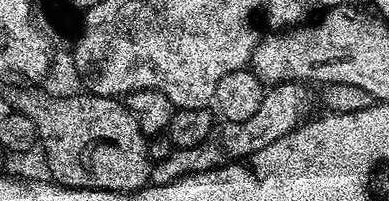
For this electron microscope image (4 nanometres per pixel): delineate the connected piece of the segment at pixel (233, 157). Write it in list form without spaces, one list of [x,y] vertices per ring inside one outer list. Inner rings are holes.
[[[283,81],[280,85],[270,86],[263,94],[257,113],[244,122],[223,121],[205,135],[197,147],[175,149],[169,159],[161,159],[161,163],[151,166],[150,184],[164,185],[173,183],[185,175],[204,173],[210,169],[220,169],[234,161],[246,161],[257,151],[269,147],[269,143],[277,143],[281,135],[289,135],[304,120],[312,116],[311,93],[306,84],[298,81]]]

